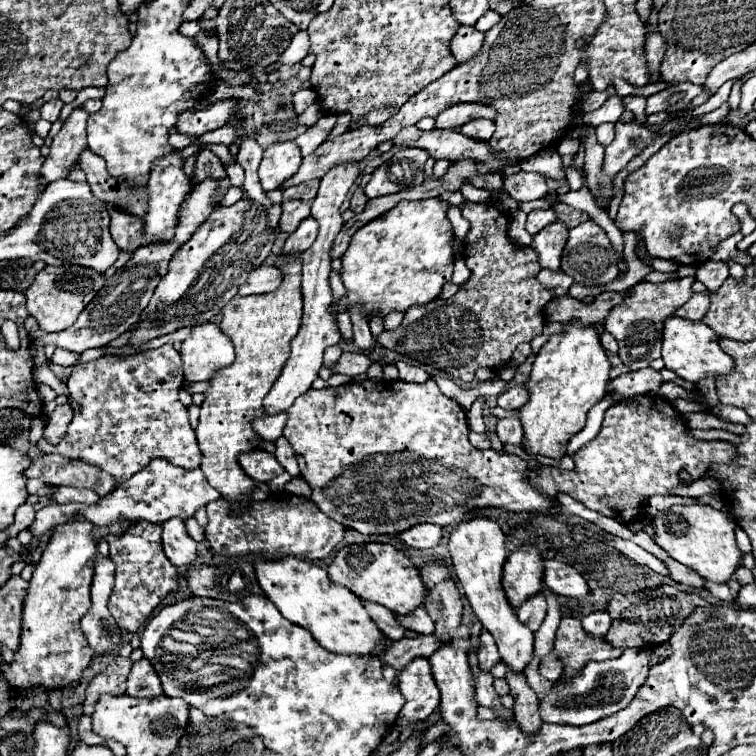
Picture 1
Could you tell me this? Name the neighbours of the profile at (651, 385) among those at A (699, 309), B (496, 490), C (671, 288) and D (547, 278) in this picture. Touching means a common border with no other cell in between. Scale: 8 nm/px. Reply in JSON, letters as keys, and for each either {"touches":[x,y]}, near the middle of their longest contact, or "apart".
{"A":"apart","B":{"touches":[635,396]},"C":{"touches":[639,369]},"D":"apart"}

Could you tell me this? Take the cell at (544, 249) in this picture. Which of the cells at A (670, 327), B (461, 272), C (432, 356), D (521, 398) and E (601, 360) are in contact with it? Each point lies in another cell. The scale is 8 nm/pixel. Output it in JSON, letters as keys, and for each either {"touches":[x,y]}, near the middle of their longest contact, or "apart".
{"A":"apart","B":"apart","C":{"touches":[536,255]},"D":"apart","E":"apart"}

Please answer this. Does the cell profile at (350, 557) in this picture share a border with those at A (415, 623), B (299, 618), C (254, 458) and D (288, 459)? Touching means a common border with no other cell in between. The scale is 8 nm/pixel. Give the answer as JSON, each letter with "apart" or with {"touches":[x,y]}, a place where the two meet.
{"A":{"touches":[410,611]},"B":{"touches":[343,586]},"C":"apart","D":"apart"}

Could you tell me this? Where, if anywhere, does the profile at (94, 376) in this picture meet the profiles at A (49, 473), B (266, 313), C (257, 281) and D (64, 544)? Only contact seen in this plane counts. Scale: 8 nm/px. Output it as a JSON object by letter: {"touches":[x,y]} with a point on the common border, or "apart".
{"A":{"touches":[83,461]},"B":{"touches":[199,447]},"C":"apart","D":"apart"}

